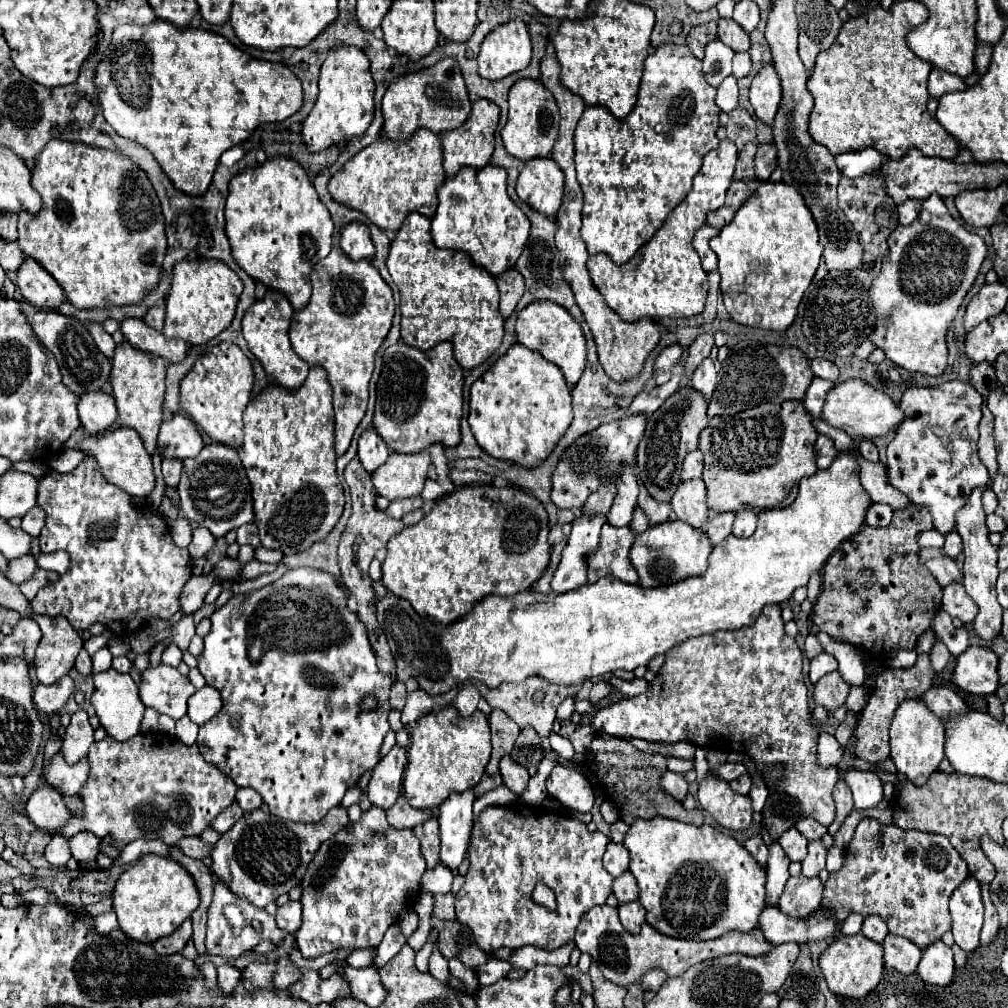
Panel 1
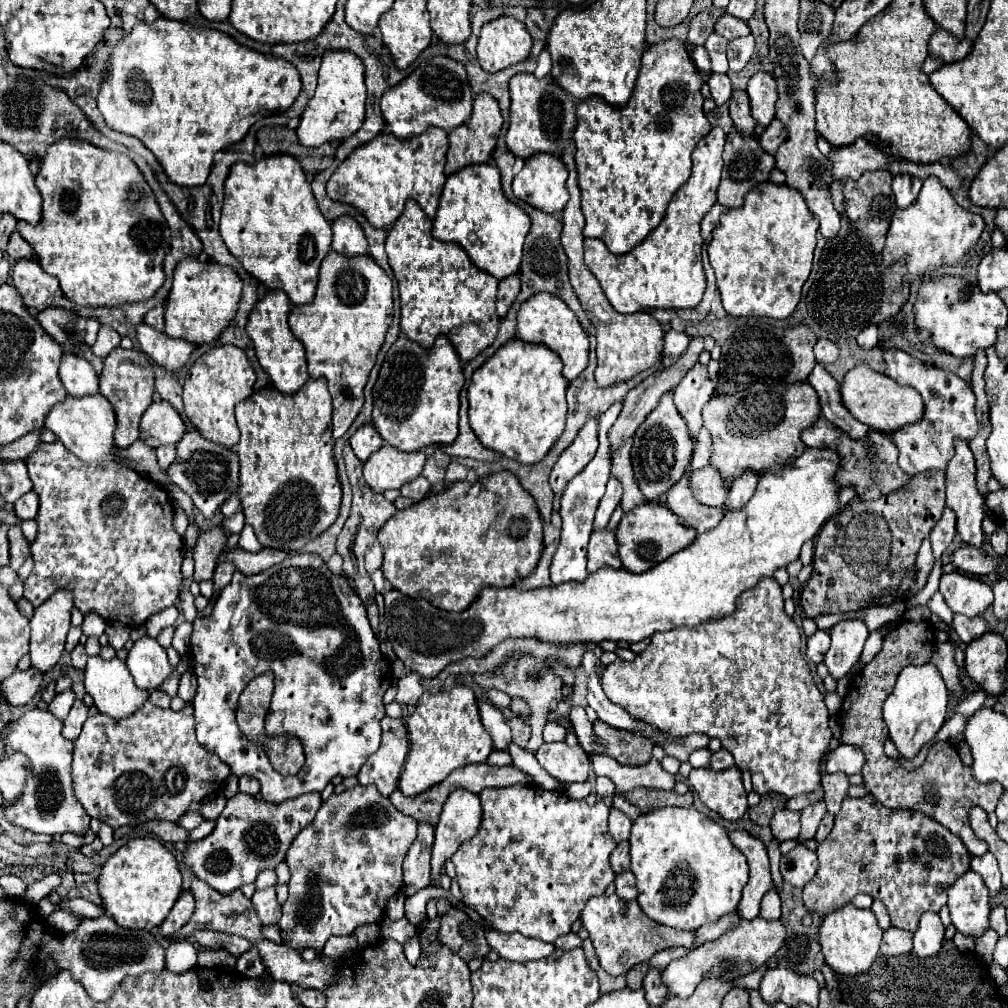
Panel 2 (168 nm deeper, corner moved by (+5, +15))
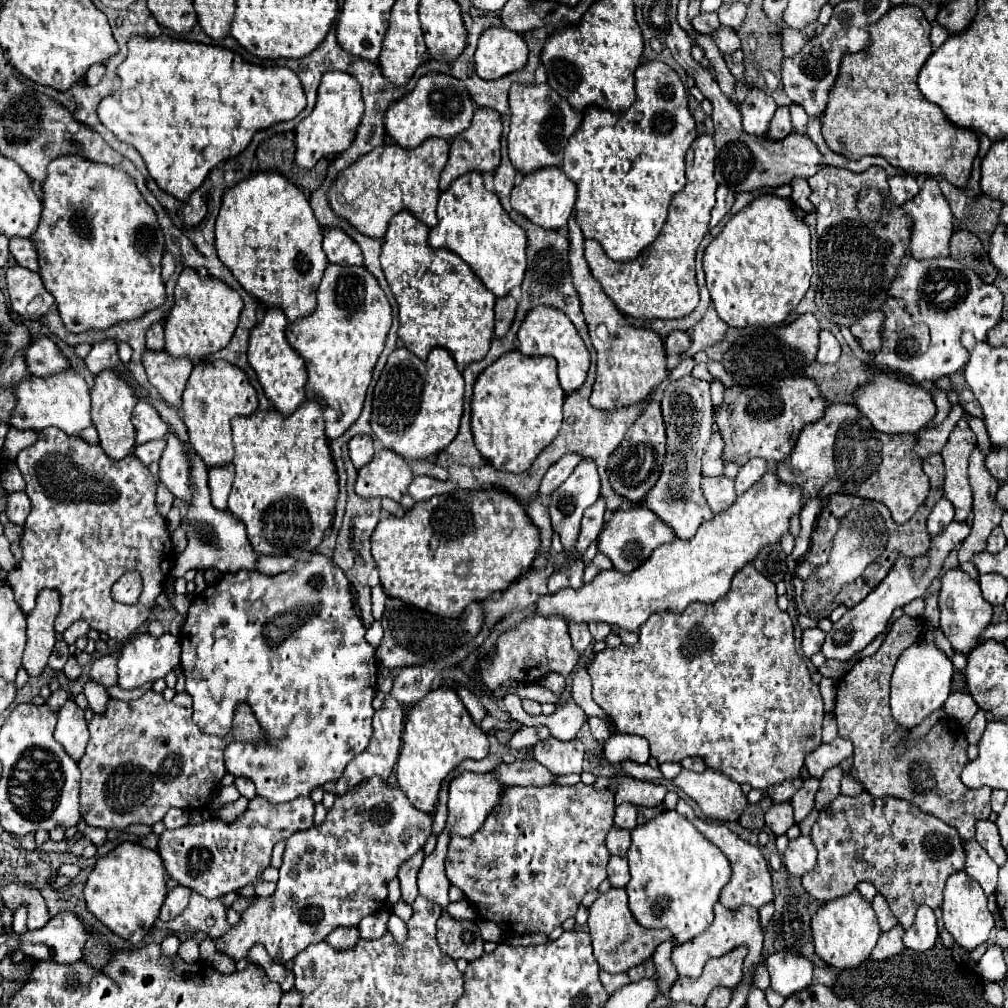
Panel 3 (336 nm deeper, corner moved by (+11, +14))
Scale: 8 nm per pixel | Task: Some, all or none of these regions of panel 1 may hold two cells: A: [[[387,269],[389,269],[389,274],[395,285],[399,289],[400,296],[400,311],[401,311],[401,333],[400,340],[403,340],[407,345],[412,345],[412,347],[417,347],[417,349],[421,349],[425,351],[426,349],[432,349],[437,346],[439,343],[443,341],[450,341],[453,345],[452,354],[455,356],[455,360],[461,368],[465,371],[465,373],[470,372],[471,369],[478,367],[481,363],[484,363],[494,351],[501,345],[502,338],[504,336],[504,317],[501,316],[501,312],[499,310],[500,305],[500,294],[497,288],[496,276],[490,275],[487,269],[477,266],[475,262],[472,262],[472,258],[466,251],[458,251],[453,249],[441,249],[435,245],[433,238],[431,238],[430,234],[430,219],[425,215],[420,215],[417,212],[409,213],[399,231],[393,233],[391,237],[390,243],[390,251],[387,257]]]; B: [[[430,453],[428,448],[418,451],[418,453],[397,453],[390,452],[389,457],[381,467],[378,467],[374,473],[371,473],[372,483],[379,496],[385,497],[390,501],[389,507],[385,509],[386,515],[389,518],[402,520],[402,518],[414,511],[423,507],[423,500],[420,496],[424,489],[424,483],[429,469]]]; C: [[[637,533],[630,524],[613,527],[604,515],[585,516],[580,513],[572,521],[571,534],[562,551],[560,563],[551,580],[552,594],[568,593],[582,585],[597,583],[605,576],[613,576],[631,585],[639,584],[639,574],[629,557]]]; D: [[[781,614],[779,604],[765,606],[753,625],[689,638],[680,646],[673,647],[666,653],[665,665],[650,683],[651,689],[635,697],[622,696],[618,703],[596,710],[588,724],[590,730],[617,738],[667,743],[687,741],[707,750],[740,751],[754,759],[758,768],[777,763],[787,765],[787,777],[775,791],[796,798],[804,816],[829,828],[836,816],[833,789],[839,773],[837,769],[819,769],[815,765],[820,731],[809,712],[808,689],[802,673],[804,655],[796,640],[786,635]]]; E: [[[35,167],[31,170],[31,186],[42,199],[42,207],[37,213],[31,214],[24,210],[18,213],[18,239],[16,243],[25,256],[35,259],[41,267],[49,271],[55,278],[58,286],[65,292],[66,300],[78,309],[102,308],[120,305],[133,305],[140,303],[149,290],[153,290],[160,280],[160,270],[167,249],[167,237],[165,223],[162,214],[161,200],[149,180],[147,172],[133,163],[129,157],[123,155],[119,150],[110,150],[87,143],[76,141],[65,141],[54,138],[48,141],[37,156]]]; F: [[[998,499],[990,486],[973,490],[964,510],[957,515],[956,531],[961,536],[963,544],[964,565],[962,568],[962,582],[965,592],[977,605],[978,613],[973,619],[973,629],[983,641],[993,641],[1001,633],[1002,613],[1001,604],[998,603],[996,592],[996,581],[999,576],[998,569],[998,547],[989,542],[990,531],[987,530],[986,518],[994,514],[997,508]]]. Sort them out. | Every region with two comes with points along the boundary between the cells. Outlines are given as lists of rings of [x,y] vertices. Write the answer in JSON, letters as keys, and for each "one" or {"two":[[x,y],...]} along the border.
{"A":"one","B":{"two":[[419,496],[396,498],[390,502]]},"C":{"two":[[606,522],[600,528],[598,547],[587,558],[588,583]]},"D":"one","E":"one","F":{"two":[[985,488],[980,499],[982,511],[986,517]]}}

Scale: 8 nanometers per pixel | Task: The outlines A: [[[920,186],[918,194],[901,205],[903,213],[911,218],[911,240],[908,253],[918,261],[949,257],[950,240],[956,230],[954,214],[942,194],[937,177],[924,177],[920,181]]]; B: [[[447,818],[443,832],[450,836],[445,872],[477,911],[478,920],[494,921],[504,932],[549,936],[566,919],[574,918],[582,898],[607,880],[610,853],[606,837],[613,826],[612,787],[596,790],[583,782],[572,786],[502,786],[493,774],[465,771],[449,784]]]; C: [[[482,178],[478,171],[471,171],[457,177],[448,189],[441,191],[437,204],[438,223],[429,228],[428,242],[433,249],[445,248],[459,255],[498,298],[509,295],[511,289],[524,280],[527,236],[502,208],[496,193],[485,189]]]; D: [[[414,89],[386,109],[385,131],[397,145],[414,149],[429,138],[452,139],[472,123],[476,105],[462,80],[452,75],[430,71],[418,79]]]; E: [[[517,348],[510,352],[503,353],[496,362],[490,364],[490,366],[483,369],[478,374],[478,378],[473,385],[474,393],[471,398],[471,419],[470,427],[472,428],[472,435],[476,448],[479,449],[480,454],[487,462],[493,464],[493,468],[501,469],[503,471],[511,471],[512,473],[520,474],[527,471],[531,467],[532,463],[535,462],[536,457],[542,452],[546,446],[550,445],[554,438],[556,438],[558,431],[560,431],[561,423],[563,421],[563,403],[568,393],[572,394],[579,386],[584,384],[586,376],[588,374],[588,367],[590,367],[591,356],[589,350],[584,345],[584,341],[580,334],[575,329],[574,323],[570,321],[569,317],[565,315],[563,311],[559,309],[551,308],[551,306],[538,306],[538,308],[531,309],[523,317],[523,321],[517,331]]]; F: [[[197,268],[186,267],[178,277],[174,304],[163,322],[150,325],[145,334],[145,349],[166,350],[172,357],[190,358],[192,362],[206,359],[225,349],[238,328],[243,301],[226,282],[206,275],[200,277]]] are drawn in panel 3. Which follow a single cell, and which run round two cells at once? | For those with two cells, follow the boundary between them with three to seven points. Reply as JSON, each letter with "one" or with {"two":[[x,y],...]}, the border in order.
{"A":"one","B":{"two":[[503,786],[495,806],[486,815],[481,826],[475,832],[469,836],[450,836]]},"C":"one","D":"one","E":{"two":[[516,350],[527,356],[550,355],[556,362],[558,384],[567,393]]},"F":{"two":[[163,322],[164,336],[164,349]]}}

